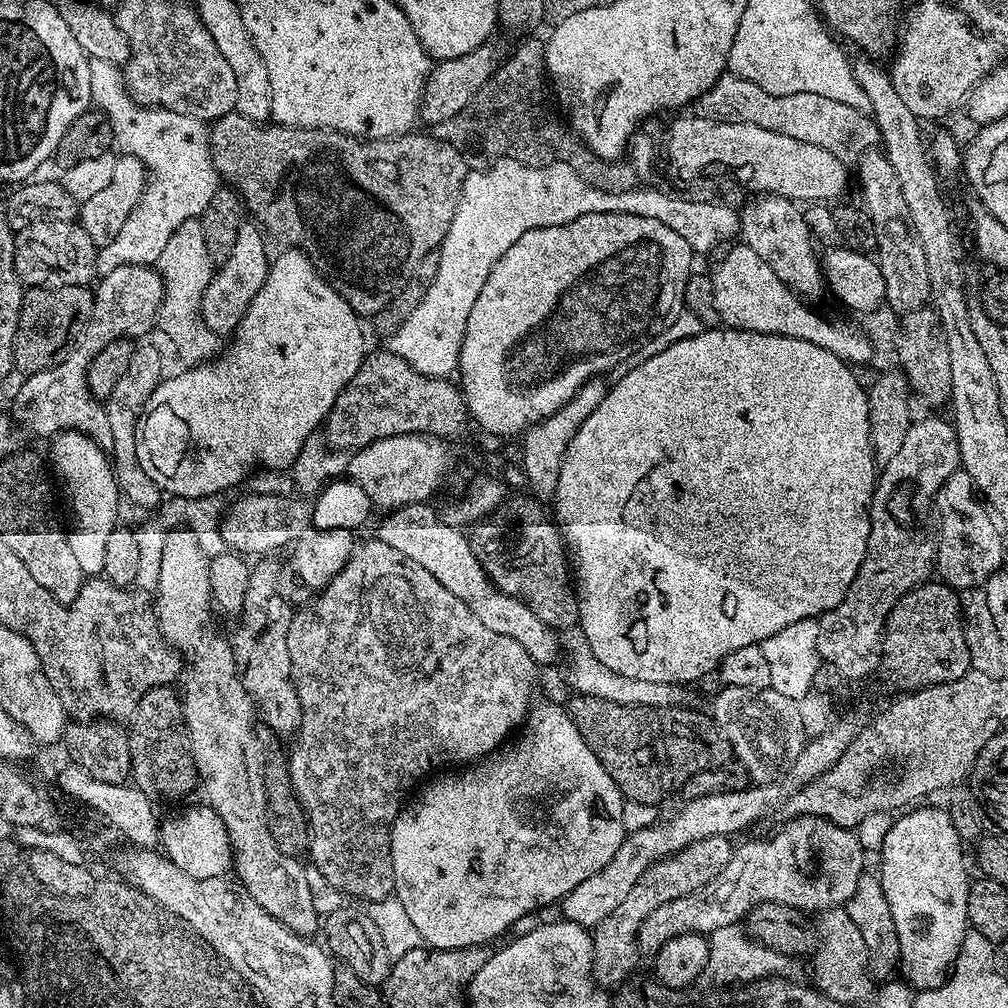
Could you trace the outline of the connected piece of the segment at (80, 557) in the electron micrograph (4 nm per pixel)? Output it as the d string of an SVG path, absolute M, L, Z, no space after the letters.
M65 430L51 437L52 464L56 472L64 476L64 492L68 495L68 504L72 507L72 516L76 519L76 529L67 533L70 551L82 566L85 577L96 578L102 573L102 562L106 551L106 542L112 531L118 526L116 515L122 505L122 493L116 483L113 461L109 453L84 432Z

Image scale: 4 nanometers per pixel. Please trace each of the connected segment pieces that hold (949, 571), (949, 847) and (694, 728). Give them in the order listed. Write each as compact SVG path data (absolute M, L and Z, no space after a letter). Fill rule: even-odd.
M963 470L950 474L948 481L934 493L934 499L936 512L940 515L940 540L934 561L938 576L940 572L939 579L957 590L983 585L989 576L1001 571L1006 544L1000 539L1000 532L994 530L987 507L972 487L970 474Z
M924 806L913 807L911 810L905 811L893 819L890 830L885 836L884 845L882 845L878 851L878 858L880 858L880 881L878 881L878 887L880 891L884 893L884 900L887 902L890 914L894 918L894 926L898 930L898 946L900 947L898 972L899 975L916 990L937 988L944 984L944 981L947 980L950 975L952 965L956 962L956 956L960 953L964 935L970 931L968 922L968 885L970 883L970 875L968 876L967 870L964 869L964 852L960 849L960 847L962 847L962 841L958 836L958 831L954 830L954 823L951 822L950 814L943 807L920 807Z
M573 695L573 700L566 704L568 714L574 726L578 726L578 734L594 750L598 762L614 778L620 795L625 801L636 804L656 804L671 788L680 788L700 767L720 768L727 760L733 759L732 747L728 737L720 730L720 725L707 711L695 712L692 706L652 708L644 704L621 704L619 699Z

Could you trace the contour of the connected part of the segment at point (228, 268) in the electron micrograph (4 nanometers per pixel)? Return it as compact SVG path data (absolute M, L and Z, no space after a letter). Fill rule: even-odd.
M255 223L241 224L232 256L213 271L212 281L206 286L204 297L201 298L201 316L215 333L235 333L250 302L254 302L254 294L262 290L262 282L266 282L270 267L270 255L264 239L265 233Z

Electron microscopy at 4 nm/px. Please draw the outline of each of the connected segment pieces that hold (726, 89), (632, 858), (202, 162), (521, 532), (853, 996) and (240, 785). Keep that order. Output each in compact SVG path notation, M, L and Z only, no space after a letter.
M735 74L720 76L718 82L714 82L714 86L694 102L694 112L718 122L746 122L762 126L789 138L798 138L798 142L822 146L822 150L830 150L830 154L845 162L859 161L863 152L881 143L878 126L867 111L834 102L834 98L822 98L822 94L795 92L775 96Z
M760 782L752 786L756 788L744 788L741 792L708 792L705 796L696 796L693 800L686 801L677 812L672 812L637 832L629 831L618 846L614 858L610 858L610 862L606 862L602 870L586 878L586 882L574 886L574 890L570 890L564 897L563 919L587 930L595 929L607 916L614 914L614 910L618 910L618 902L623 902L626 894L634 890L634 884L651 864L672 856L700 839L711 836L732 838L735 832L746 831L751 824L758 823L780 799L785 799L782 785L780 782Z
M98 59L88 62L88 95L89 101L110 119L112 141L115 149L121 155L138 158L148 170L148 185L135 204L134 210L123 222L118 230L118 237L110 243L101 245L96 251L95 268L99 277L105 276L118 266L124 265L155 265L160 254L166 247L172 234L183 222L197 219L205 212L207 203L220 187L220 179L216 168L212 164L212 155L209 152L208 128L205 121L198 120L192 115L175 114L170 110L150 108L138 105L127 93L121 69L112 63Z
M516 494L507 501L495 513L496 516L489 524L484 524L477 530L476 536L471 537L472 547L476 550L476 557L480 559L480 565L486 570L486 574L496 584L498 590L502 590L507 596L522 601L538 618L542 618L544 624L548 624L553 630L560 628L577 627L580 611L574 591L574 580L570 575L570 557L564 547L559 527L543 512L541 501L531 495Z
M843 907L829 908L828 911L819 913L818 951L812 962L812 972L816 975L815 987L832 1000L837 1000L840 1005L859 1005L873 995L873 973L870 971L866 942L862 942L861 931L858 926L854 926L851 915Z
M177 527L165 535L160 573L154 589L156 627L160 629L165 641L187 661L182 679L179 681L181 684L178 684L182 693L182 719L186 736L193 745L204 744L205 750L208 751L209 798L207 799L226 826L226 834L232 843L234 872L240 875L240 880L244 883L243 891L252 896L254 902L258 902L258 906L266 910L266 914L278 918L278 922L282 922L299 936L311 937L312 931L316 928L318 915L311 902L309 883L306 882L307 870L297 857L282 854L282 850L278 850L278 842L274 842L270 834L262 748L256 745L255 724L256 720L258 724L258 709L252 703L252 695L242 686L229 637L227 635L224 637L212 621L214 601L208 577L209 559L202 550L198 538L187 527Z

